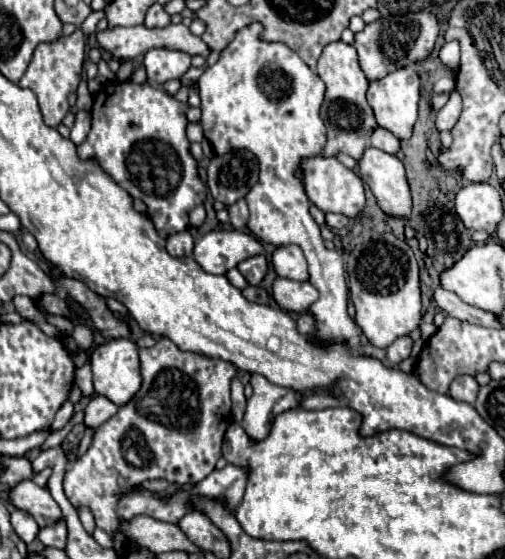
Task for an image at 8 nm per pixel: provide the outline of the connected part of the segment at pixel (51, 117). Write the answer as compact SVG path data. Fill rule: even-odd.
M79 28L69 36L59 36L53 42L37 44L33 58L31 58L25 74L19 80L19 86L35 92L43 120L45 120L47 126L57 128L61 124L61 120L65 118L65 114L69 110L67 96L69 96L69 92L77 90L77 86L81 82L83 62L85 62L85 36Z

